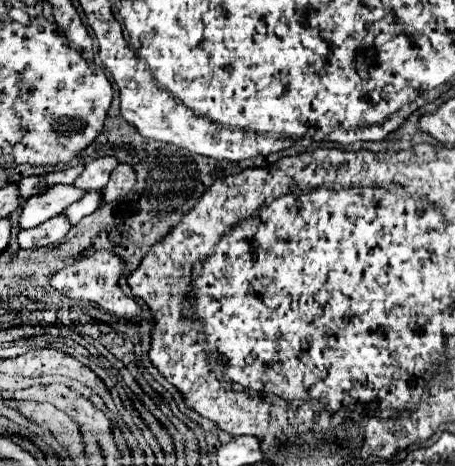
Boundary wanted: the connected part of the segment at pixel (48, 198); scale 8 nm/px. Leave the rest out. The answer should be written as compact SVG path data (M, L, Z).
M56 185L56 187L50 187L36 197L30 197L22 205L18 227L32 229L32 227L60 215L66 207L70 207L82 195L84 195L84 191L78 187L74 189L74 185Z

